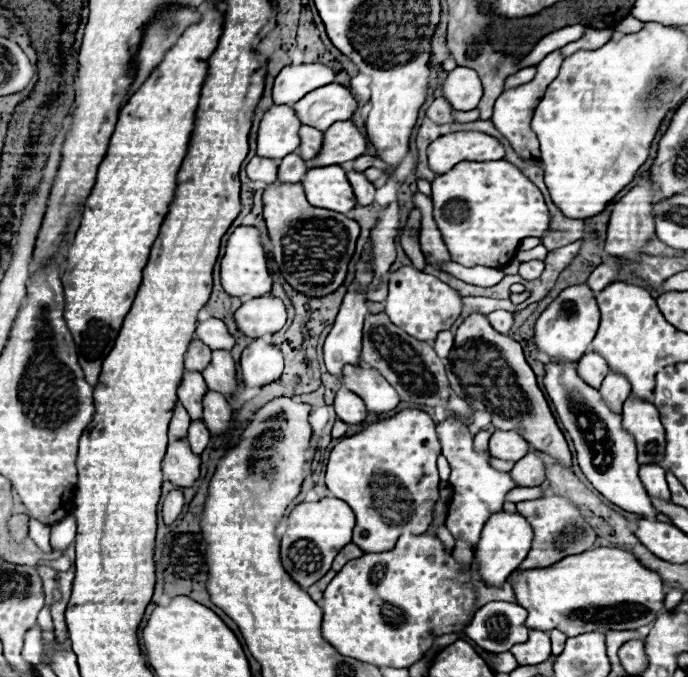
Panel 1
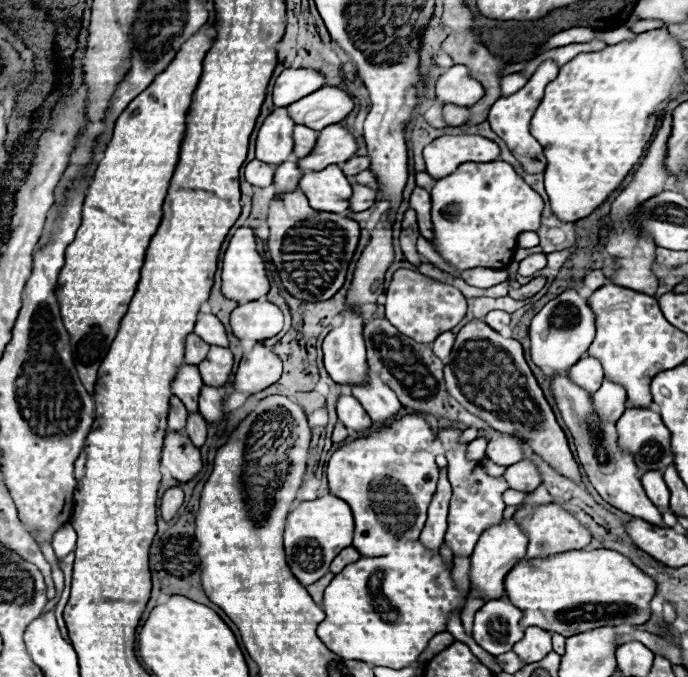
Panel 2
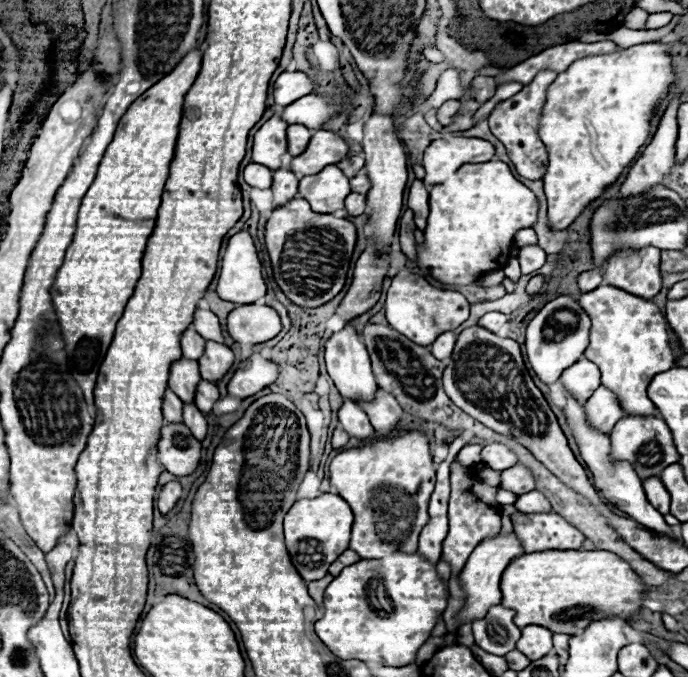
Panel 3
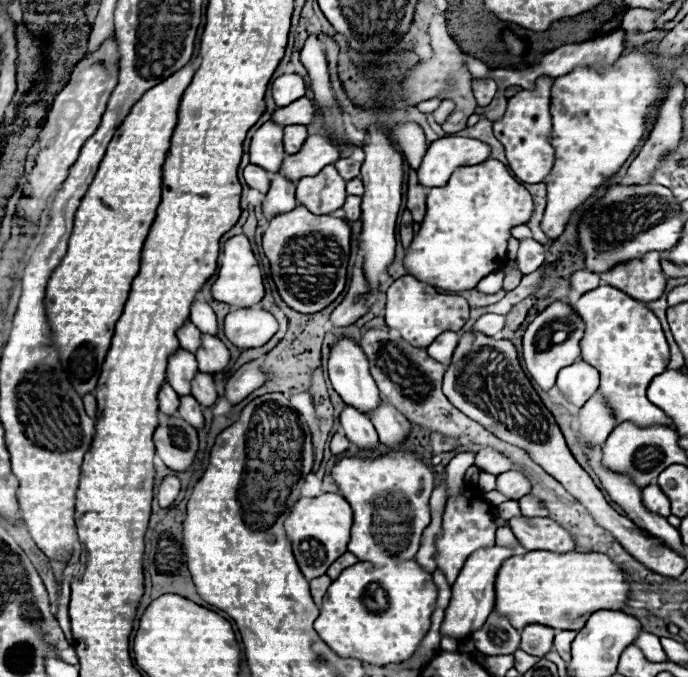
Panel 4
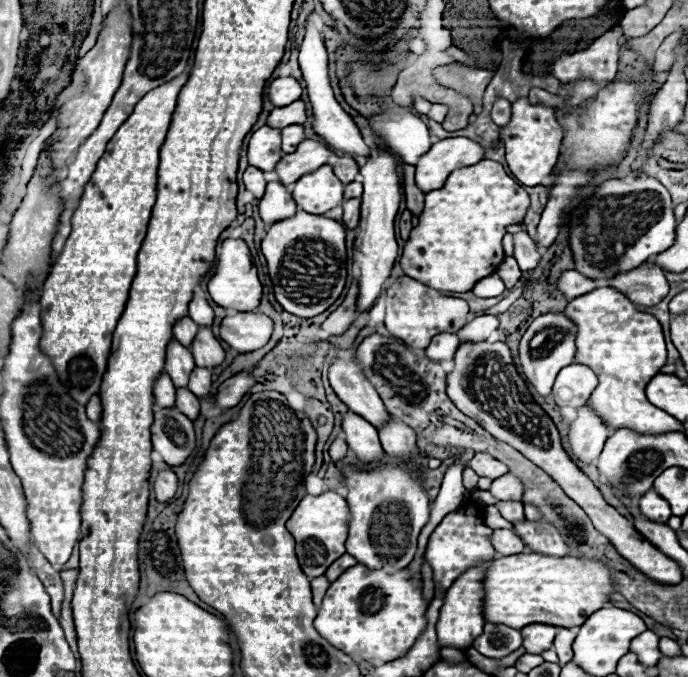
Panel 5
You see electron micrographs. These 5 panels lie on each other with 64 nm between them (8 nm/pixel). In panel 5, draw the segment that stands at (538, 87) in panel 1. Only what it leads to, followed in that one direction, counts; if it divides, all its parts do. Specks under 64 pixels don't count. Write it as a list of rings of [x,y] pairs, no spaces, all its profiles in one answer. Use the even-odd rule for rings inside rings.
[[[528,98],[512,102],[512,118],[506,126],[500,126],[500,142],[506,148],[506,160],[510,172],[524,186],[538,186],[554,168],[560,154],[562,130],[554,118],[554,108],[532,104]]]

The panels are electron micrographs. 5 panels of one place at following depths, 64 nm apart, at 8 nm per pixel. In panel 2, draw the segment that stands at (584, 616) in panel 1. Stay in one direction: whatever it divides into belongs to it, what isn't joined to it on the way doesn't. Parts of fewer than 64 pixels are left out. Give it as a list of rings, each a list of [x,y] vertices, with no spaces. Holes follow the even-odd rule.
[[[596,548],[596,550],[576,550],[576,552],[564,552],[560,556],[550,558],[534,558],[534,560],[522,560],[522,564],[516,564],[506,574],[506,592],[510,602],[524,612],[524,618],[520,624],[524,628],[538,626],[548,628],[550,632],[560,632],[562,636],[574,636],[580,632],[588,632],[590,628],[600,626],[640,626],[650,620],[652,608],[650,602],[656,596],[656,582],[652,576],[642,572],[634,562],[608,548]]]

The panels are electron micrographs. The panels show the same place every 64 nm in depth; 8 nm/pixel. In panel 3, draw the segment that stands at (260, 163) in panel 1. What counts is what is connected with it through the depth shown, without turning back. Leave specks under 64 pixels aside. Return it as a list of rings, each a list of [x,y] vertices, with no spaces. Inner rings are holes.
[[[250,162],[244,168],[244,180],[256,188],[270,188],[272,186],[272,170],[262,166],[262,164]]]

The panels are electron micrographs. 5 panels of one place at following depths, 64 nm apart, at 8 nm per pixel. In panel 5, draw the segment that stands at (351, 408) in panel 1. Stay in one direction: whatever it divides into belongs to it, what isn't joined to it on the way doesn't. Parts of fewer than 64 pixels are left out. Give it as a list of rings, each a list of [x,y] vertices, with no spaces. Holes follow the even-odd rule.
[[[346,412],[342,420],[342,428],[346,432],[346,442],[350,450],[356,452],[362,464],[376,464],[382,458],[382,446],[378,440],[376,428],[354,412]]]

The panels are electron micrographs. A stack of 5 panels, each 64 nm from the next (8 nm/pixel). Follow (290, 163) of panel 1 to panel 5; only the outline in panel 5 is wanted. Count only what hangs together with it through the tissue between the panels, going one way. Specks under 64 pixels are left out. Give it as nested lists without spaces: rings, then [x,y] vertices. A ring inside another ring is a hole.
[[[268,182],[266,194],[260,200],[260,216],[266,224],[272,224],[276,220],[284,220],[288,216],[294,216],[296,202],[292,198],[290,186],[284,186],[282,182]]]

